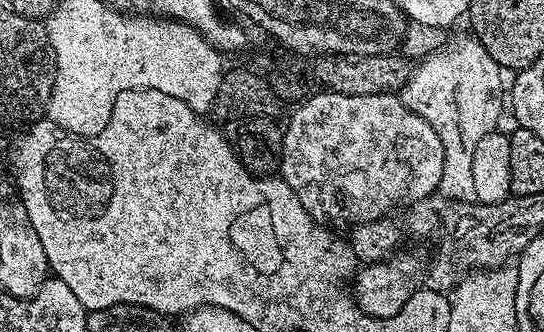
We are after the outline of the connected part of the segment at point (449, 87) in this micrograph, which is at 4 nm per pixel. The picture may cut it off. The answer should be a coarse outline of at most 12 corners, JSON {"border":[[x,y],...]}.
{"border":[[472,36],[399,92],[443,144],[440,193],[475,199],[471,156],[506,109],[503,67]]}

